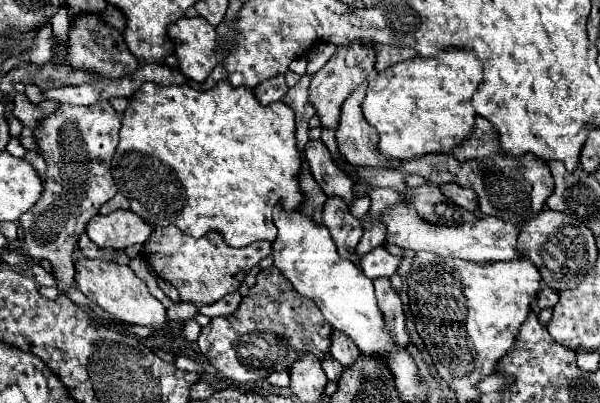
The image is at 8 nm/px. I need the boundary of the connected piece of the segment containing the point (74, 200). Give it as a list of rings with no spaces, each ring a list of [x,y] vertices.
[[[99,101],[91,107],[61,105],[57,113],[43,119],[35,129],[37,145],[47,161],[47,177],[39,201],[19,219],[19,225],[25,229],[21,251],[33,259],[51,261],[59,289],[65,289],[63,279],[73,279],[73,251],[79,233],[99,213],[99,207],[117,193],[109,163],[119,143],[119,129],[119,115],[109,101]]]

